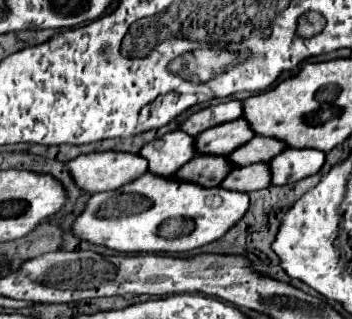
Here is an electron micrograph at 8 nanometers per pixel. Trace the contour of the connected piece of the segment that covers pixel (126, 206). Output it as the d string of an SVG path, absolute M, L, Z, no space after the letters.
M145 173L133 183L117 189L117 191L105 191L95 193L85 211L75 221L75 235L81 239L87 239L95 245L105 245L109 249L121 251L121 253L183 253L193 251L197 247L203 247L215 239L221 239L233 225L237 225L243 215L249 211L249 195L241 191L229 191L223 187L201 187L197 183L179 181L175 177L163 177Z

